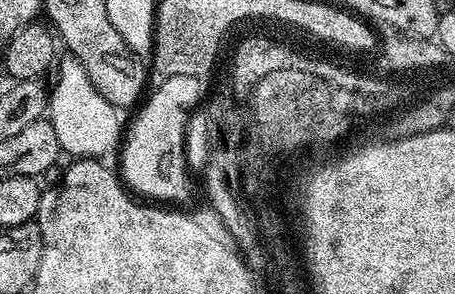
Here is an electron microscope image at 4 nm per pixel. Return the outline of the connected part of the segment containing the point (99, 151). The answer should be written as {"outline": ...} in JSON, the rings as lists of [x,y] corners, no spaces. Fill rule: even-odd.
{"outline":[[[64,52],[57,61],[57,79],[55,81],[54,87],[50,88],[49,96],[47,99],[47,118],[52,125],[52,128],[55,129],[56,139],[60,143],[61,150],[64,154],[71,154],[74,158],[96,158],[96,159],[103,159],[106,158],[105,155],[113,152],[113,154],[118,150],[120,146],[122,137],[123,137],[123,127],[121,131],[121,121],[119,119],[120,112],[118,108],[115,108],[111,105],[109,101],[97,89],[94,87],[94,83],[91,81],[90,77],[87,75],[86,70],[83,69],[82,63],[74,57],[73,54],[69,52]]]}

